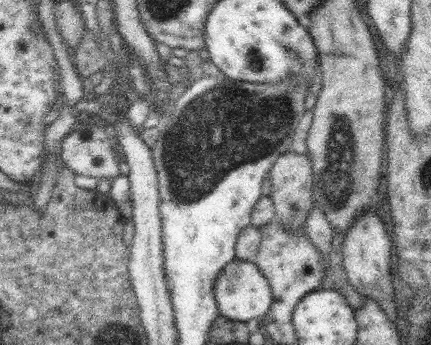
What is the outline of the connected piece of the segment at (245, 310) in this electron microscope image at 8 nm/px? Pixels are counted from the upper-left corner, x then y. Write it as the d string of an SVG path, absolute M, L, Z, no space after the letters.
M233 259L216 278L213 294L220 314L229 320L247 322L251 318L262 319L273 304L272 290L265 275L253 261Z

